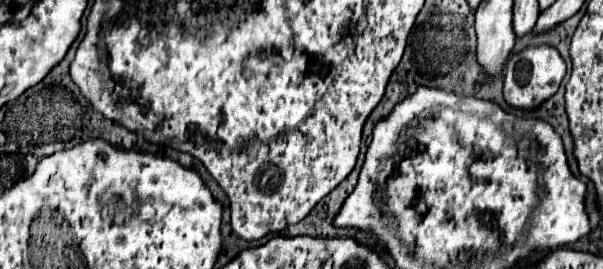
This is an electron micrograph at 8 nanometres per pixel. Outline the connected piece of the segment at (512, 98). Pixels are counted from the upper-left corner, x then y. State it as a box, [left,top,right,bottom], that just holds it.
[504,45,566,109]

